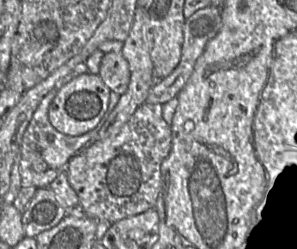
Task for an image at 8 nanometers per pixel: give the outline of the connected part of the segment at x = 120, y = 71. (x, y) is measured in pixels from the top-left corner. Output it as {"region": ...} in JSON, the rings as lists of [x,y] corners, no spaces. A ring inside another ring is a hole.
{"region":[[[108,52],[104,54],[98,75],[115,94],[122,95],[127,91],[130,70],[128,62],[121,53]]]}

